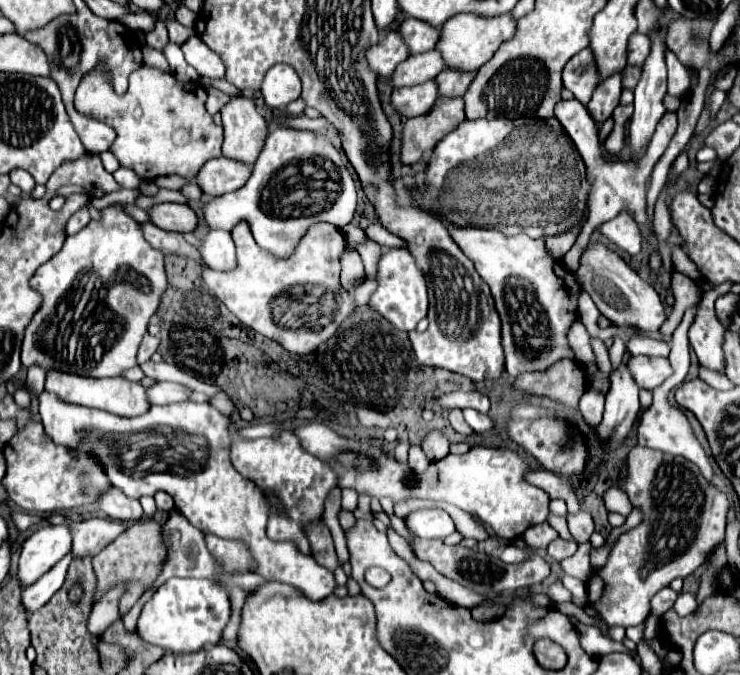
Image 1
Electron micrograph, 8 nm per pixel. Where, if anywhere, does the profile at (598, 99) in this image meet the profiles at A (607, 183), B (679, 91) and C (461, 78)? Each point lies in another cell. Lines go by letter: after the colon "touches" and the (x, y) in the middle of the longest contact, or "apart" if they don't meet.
A: touches (592, 116)
B: apart
C: apart

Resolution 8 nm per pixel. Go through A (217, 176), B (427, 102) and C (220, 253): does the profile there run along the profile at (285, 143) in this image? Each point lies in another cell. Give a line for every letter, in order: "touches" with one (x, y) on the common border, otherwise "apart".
A: touches (236, 189)
B: apart
C: touches (221, 228)

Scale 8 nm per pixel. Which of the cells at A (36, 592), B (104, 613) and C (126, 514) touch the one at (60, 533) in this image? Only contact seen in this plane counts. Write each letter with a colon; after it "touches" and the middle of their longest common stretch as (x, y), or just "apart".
A: touches (47, 570)
B: apart
C: apart

